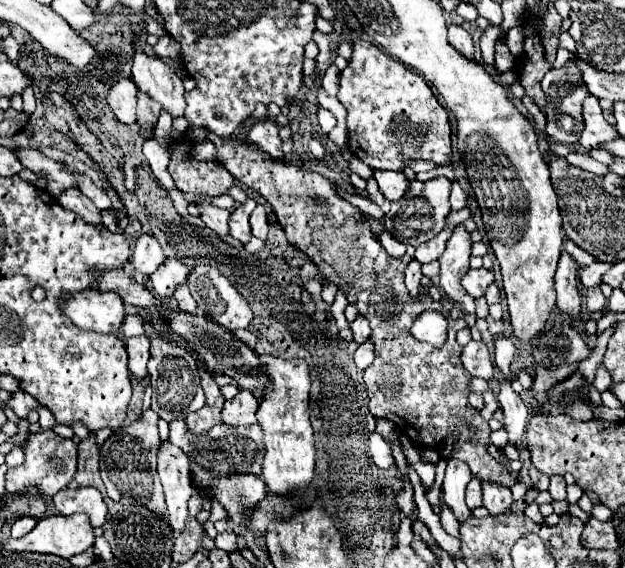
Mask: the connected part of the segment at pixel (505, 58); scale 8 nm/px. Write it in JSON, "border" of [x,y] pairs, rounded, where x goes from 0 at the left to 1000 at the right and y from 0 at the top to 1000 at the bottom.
{"border":[[[803,62],[794,76],[794,121],[813,125],[813,121],[819,121],[819,114],[822,114],[822,97],[806,79],[806,62]]]}

